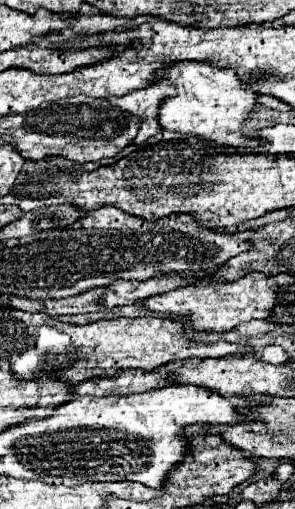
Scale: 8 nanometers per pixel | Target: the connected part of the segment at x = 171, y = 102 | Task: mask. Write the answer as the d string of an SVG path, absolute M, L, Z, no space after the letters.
M172 62L156 72L156 78L172 82L176 96L164 98L158 110L162 130L204 136L218 146L246 147L249 137L243 132L244 118L256 106L256 92L238 80L230 68L216 68L208 62Z

